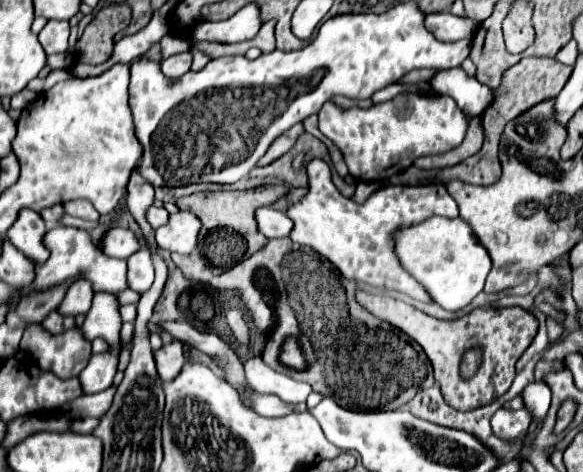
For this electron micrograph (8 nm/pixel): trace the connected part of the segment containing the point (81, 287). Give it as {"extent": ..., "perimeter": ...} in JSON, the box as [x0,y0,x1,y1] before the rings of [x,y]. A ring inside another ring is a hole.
{"extent":[56,280,94,316],"perimeter":[[[78,280],[74,282],[68,290],[66,296],[62,300],[62,304],[56,308],[62,316],[78,316],[78,314],[86,314],[90,310],[94,298],[94,290],[86,280]]]}

